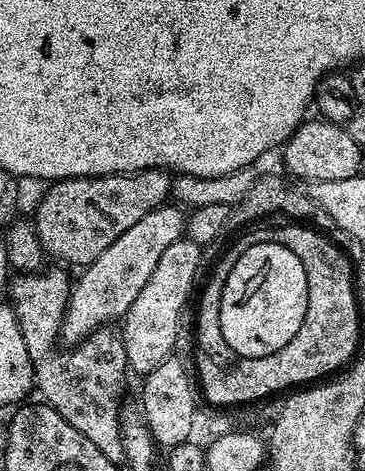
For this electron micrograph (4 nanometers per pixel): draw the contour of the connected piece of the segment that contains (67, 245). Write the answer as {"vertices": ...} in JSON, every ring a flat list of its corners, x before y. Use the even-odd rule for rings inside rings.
{"vertices":[[143,169,140,173,114,173,104,177,67,177,64,181,56,181,50,186,51,189,39,201,35,209,33,224,35,234,41,243,44,254,48,258,56,257,56,262,64,266,79,265,86,267,113,243,113,239,121,239,133,223,145,219,149,211,158,209,171,197,172,174,161,169]]}

